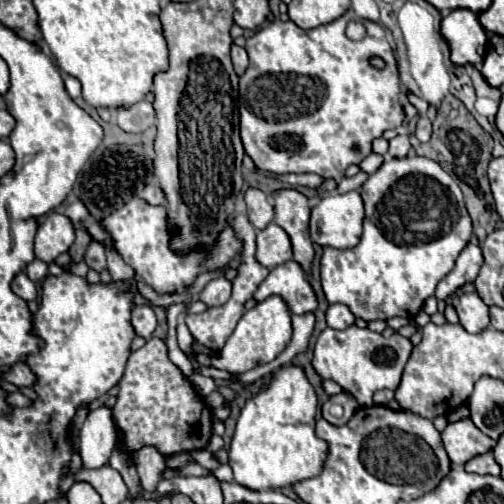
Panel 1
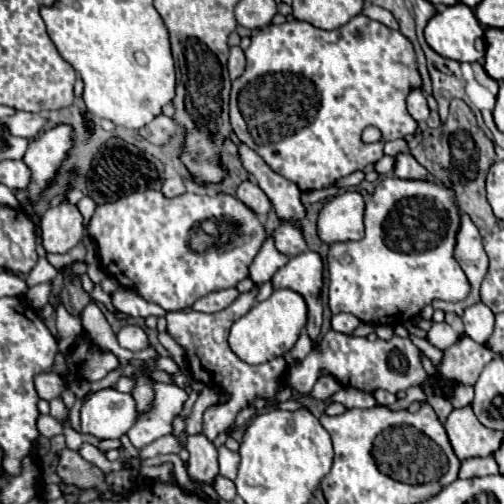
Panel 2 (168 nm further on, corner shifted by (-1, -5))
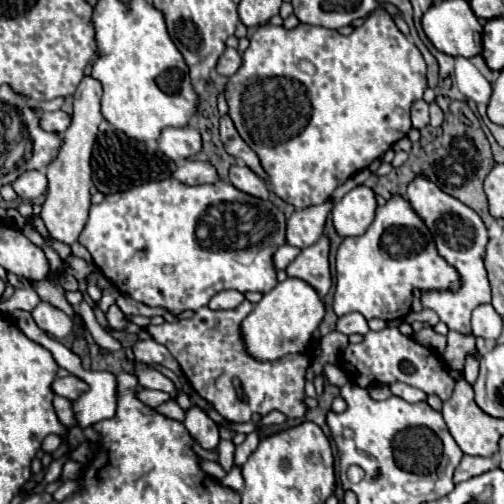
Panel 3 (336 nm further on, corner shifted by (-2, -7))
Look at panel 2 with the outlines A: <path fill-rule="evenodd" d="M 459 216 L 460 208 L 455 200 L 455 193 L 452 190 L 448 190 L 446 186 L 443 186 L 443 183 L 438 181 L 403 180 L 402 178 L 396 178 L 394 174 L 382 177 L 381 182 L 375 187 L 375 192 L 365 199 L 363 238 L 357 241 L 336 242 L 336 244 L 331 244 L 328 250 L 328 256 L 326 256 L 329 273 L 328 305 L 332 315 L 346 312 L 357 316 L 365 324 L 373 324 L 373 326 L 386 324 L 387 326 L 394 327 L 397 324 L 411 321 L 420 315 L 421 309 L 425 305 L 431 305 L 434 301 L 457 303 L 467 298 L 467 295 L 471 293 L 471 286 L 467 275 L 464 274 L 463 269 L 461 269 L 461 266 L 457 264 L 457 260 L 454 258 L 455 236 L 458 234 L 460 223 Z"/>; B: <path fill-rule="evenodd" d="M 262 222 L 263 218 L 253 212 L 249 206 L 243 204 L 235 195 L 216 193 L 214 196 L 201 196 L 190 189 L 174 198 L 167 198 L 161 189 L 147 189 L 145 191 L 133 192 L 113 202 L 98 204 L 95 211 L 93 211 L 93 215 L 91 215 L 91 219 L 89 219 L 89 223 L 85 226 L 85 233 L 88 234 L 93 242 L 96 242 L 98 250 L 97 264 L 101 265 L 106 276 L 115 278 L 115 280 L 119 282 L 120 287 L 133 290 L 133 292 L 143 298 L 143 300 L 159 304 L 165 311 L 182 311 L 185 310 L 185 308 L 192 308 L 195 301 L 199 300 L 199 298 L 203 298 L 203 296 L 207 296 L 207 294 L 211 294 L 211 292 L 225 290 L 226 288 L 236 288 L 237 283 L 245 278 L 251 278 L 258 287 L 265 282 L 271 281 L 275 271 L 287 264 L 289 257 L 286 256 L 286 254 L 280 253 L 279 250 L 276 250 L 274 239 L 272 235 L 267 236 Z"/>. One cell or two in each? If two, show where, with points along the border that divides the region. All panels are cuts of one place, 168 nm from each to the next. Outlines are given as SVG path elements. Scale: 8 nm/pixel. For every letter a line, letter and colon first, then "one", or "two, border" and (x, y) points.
A: one
B: two, border (267, 236), (248, 268), (248, 277)

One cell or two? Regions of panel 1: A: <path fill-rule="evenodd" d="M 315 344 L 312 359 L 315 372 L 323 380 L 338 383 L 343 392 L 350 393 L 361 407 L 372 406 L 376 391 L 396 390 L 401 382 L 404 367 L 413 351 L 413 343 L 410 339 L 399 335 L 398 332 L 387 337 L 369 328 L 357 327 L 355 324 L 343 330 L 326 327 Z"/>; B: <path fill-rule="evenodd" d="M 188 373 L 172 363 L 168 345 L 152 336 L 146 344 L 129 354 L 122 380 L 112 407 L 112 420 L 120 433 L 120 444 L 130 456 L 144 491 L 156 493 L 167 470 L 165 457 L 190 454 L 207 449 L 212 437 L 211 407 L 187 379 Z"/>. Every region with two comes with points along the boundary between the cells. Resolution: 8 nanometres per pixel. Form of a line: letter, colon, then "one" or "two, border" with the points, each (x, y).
A: one
B: two, border (130, 457), (142, 446), (152, 446), (163, 458)

